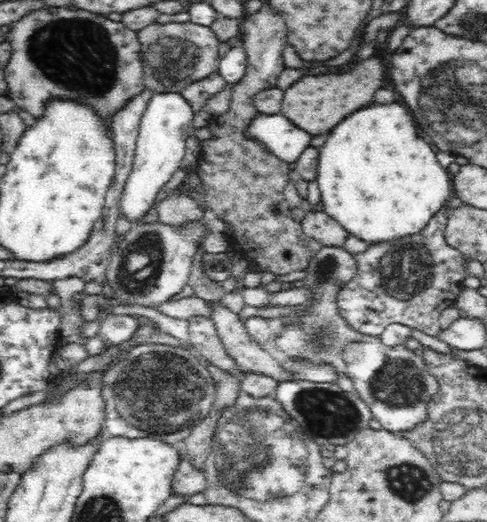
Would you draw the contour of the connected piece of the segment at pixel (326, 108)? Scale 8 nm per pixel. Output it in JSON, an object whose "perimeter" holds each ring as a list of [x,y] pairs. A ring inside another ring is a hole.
{"perimeter":[[[369,57],[363,59],[361,64],[344,73],[328,73],[321,76],[307,76],[297,80],[283,91],[283,104],[280,106],[281,114],[297,126],[313,134],[321,136],[327,134],[339,120],[349,116],[359,104],[369,104],[373,92],[383,87],[384,66],[379,58]]]}

